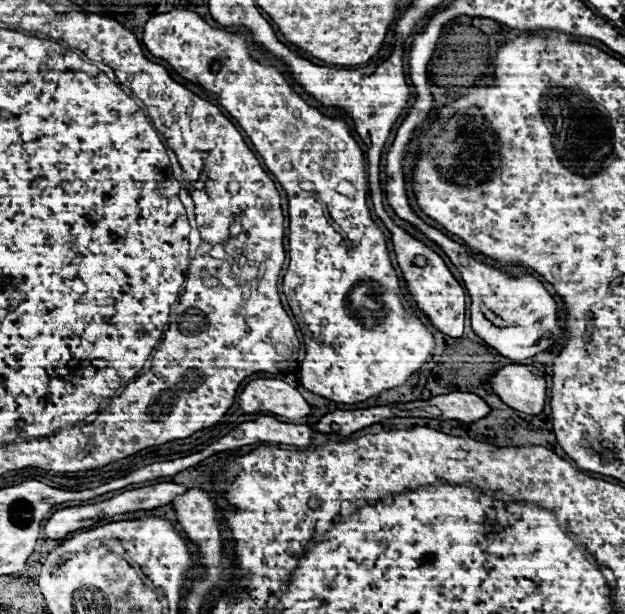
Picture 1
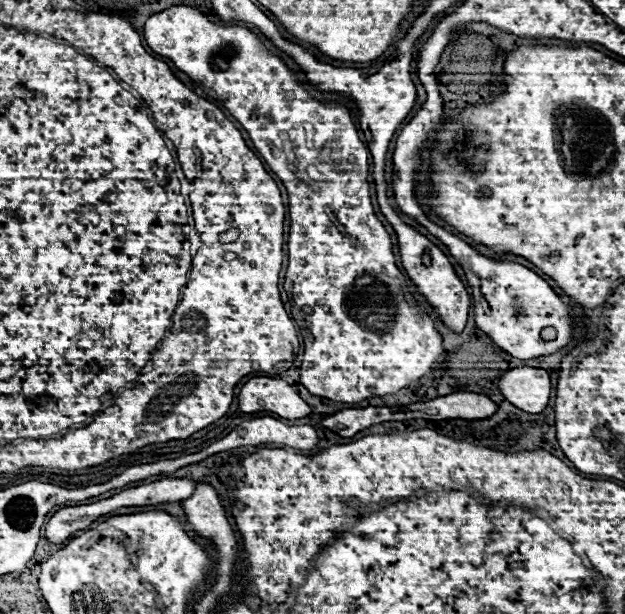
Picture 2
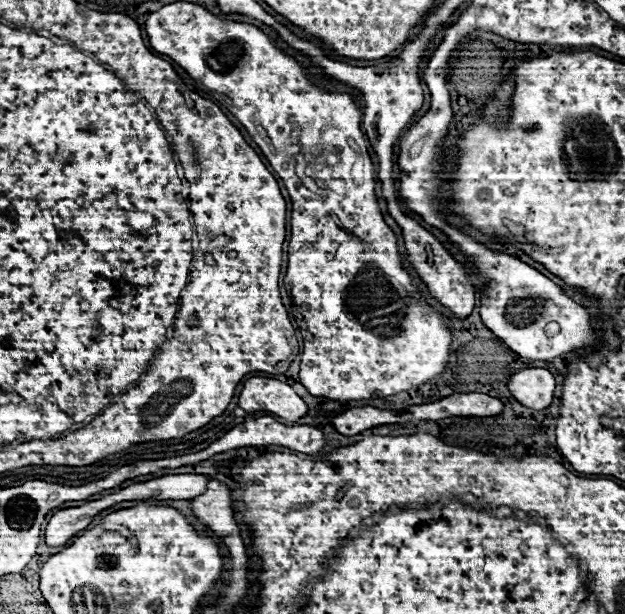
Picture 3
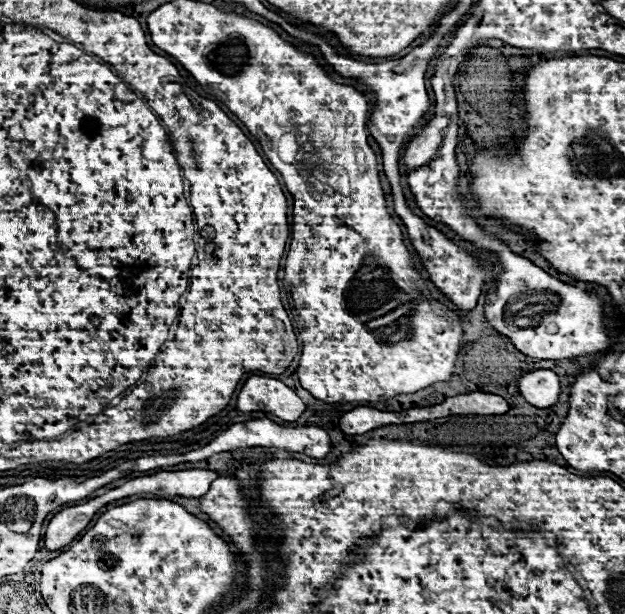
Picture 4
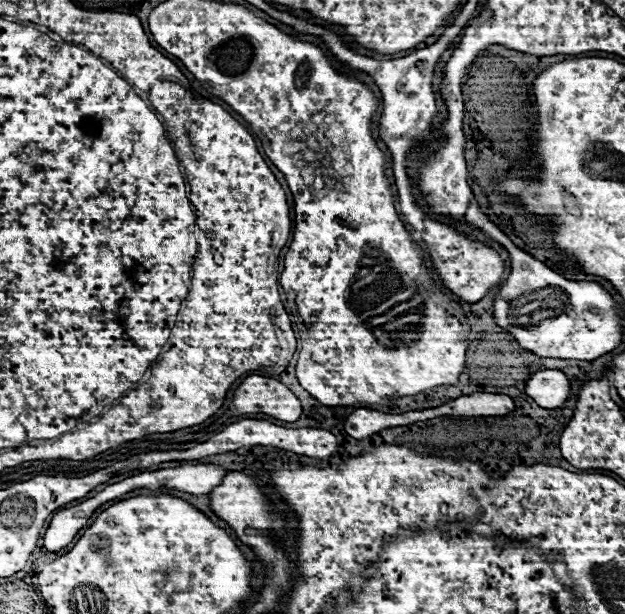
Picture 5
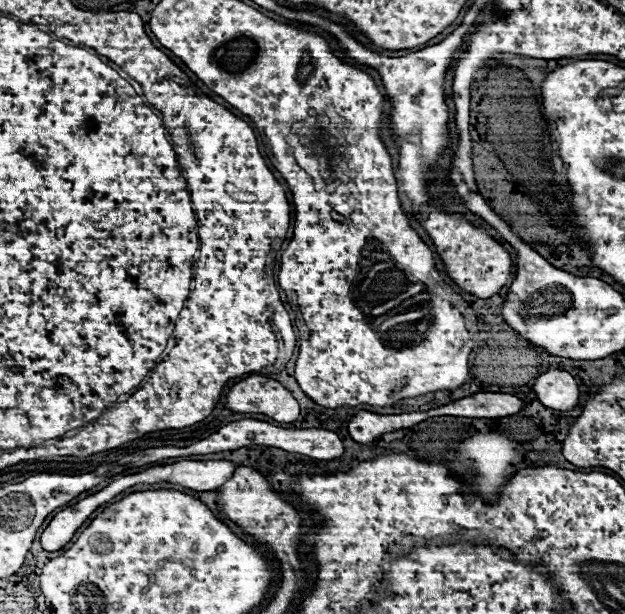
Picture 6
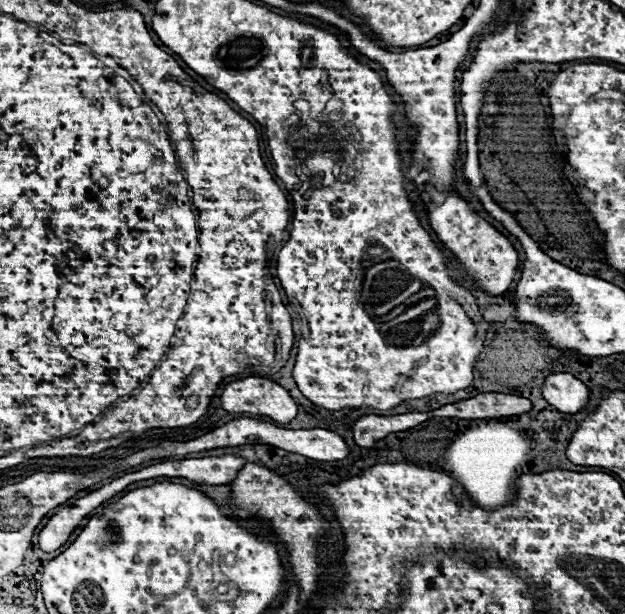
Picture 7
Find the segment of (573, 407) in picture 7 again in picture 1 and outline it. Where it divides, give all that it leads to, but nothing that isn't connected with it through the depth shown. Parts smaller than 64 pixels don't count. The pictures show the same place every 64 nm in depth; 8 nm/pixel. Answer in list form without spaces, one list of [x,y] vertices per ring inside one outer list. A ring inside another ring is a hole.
[[[504,366],[494,374],[490,386],[494,394],[498,394],[514,410],[524,414],[540,414],[544,410],[546,378],[544,372],[532,366]]]

